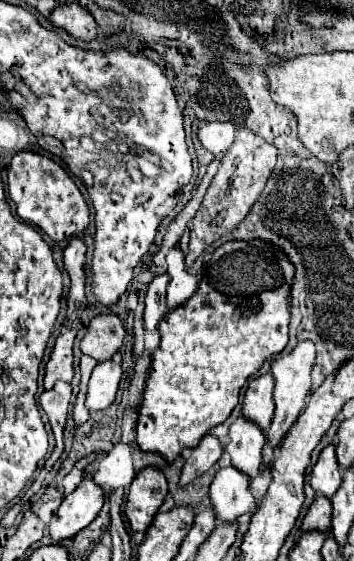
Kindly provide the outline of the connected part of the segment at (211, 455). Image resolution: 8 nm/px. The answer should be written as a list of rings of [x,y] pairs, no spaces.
[[[206,434],[200,440],[200,444],[192,448],[190,458],[184,462],[178,486],[184,488],[192,480],[196,480],[200,474],[204,474],[206,470],[210,470],[218,462],[218,458],[222,456],[222,452],[224,452],[224,446],[220,444],[220,440],[214,438],[214,436],[210,436],[210,434]]]

